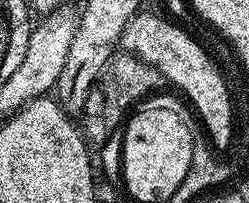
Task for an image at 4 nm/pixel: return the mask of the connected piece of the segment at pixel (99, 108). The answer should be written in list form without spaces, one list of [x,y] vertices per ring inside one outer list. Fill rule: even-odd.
[[[127,52],[117,55],[105,67],[104,74],[97,79],[96,84],[88,93],[82,111],[84,116],[88,116],[84,126],[82,124],[82,130],[88,146],[87,159],[90,160],[91,172],[94,176],[100,176],[104,170],[103,149],[110,140],[109,133],[121,127],[129,112],[138,104],[136,103],[138,100],[148,95],[159,85],[162,86],[163,82],[161,74],[156,69]]]

